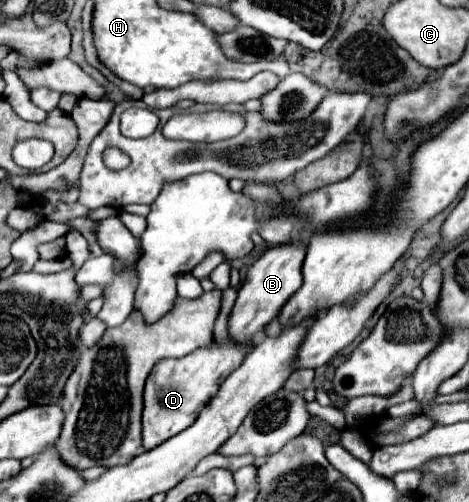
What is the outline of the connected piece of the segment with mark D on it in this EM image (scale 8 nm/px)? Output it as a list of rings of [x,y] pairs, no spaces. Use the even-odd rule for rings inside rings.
[[[228,339],[222,347],[212,343],[206,349],[198,349],[182,359],[162,359],[146,379],[144,389],[144,413],[142,413],[142,445],[154,449],[166,439],[178,435],[190,427],[204,405],[216,395],[216,387],[242,363],[248,347],[234,345]]]

